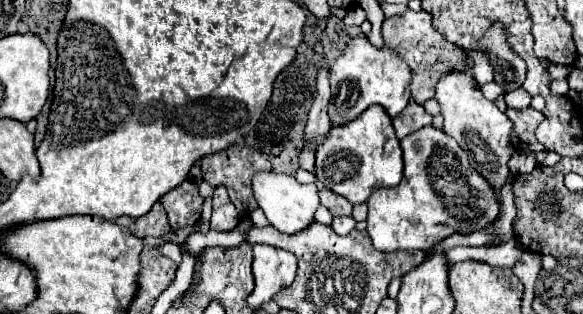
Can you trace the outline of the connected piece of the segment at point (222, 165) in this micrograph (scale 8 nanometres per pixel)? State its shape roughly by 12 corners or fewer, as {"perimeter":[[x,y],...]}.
{"perimeter":[[235,146],[201,160],[203,180],[223,184],[241,218],[259,208],[253,176],[265,154]]}

